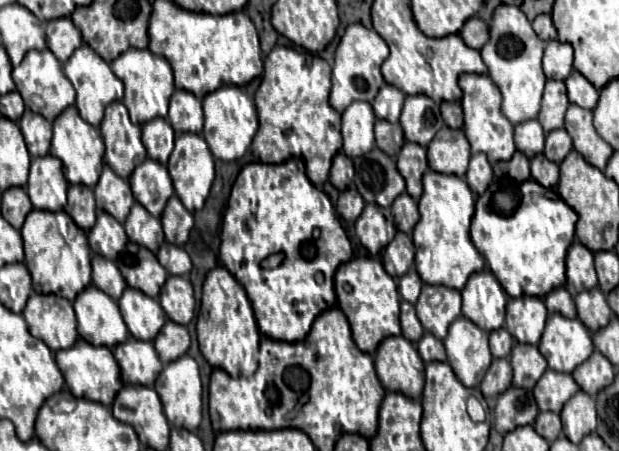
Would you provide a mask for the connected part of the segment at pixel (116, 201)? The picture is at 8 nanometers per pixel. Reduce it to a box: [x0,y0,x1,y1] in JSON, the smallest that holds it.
[95,164,135,222]

